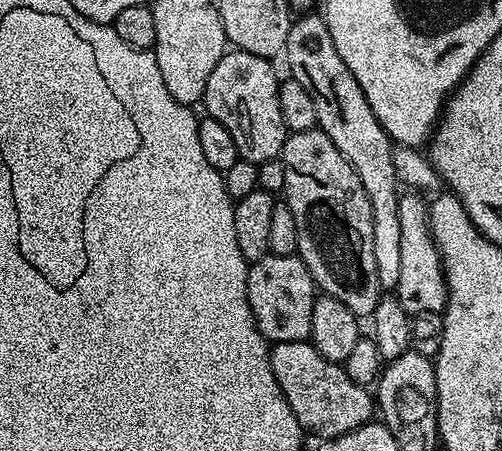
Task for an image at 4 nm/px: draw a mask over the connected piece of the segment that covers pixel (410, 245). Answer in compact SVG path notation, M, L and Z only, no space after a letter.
M408 191L404 197L399 198L398 223L402 227L402 264L400 264L398 283L394 295L402 303L402 307L409 315L422 312L436 312L443 314L445 305L448 304L448 281L444 278L444 265L440 262L440 252L432 238L428 226L428 207L425 198L415 191Z

